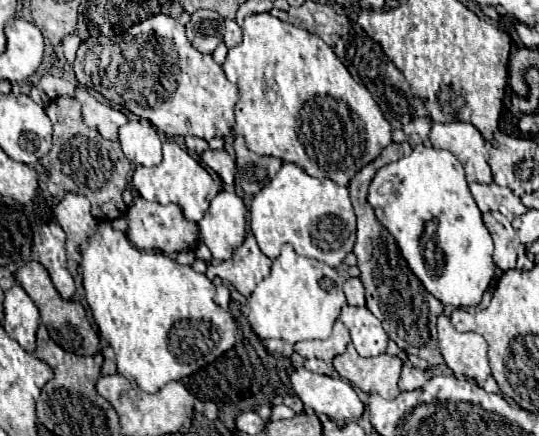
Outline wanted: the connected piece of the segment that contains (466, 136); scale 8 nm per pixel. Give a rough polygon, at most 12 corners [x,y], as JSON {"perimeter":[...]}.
{"perimeter":[[471,123],[431,125],[435,149],[451,151],[467,181],[491,183],[485,139]]}

